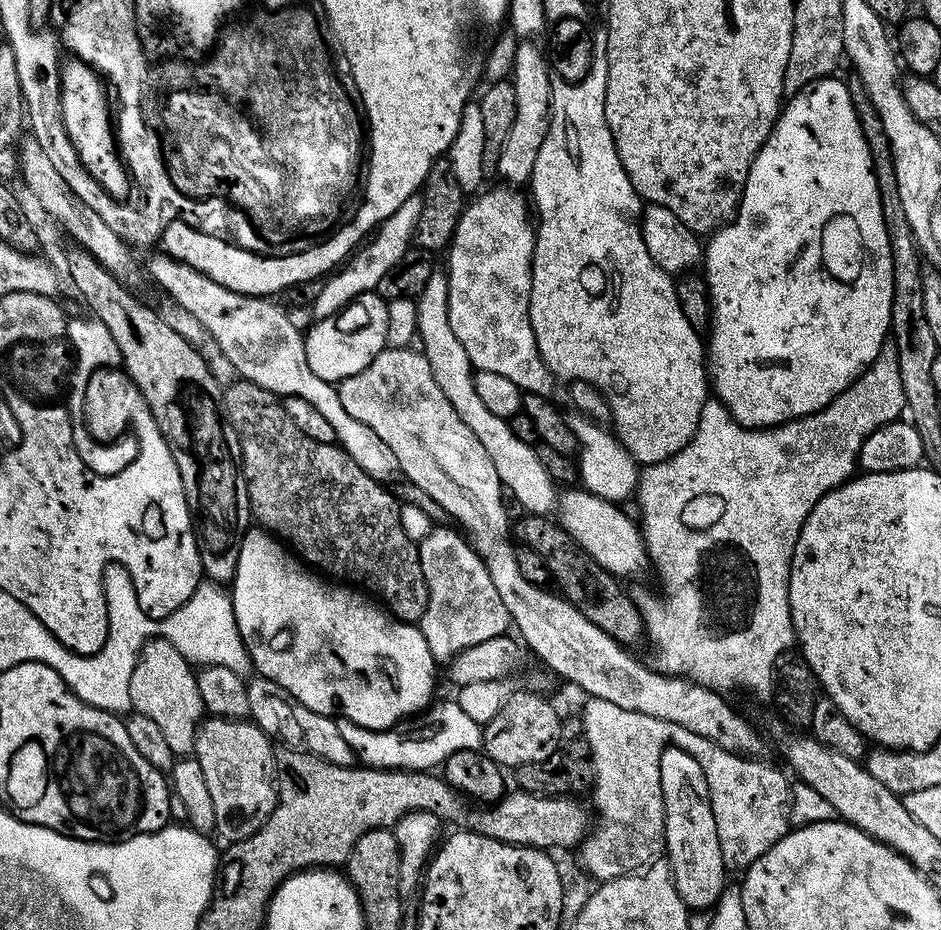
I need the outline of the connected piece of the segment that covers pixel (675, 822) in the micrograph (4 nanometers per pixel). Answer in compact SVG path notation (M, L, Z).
M669 746L660 759L662 778L662 798L664 799L664 850L666 863L672 868L672 877L684 905L690 910L711 909L726 887L726 869L722 858L722 846L718 838L718 826L714 822L712 795L708 789L708 779L702 766L685 748Z

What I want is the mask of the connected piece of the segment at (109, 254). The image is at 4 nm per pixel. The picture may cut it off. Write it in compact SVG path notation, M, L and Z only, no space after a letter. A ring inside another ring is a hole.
M26 136L19 141L20 166L25 170L28 178L28 188L36 196L41 208L48 212L73 239L79 247L99 262L100 267L106 269L116 280L126 284L138 266L132 255L131 247L112 231L102 218L87 206L81 198L69 189L68 184L60 178L53 165L48 162L42 149L31 136Z

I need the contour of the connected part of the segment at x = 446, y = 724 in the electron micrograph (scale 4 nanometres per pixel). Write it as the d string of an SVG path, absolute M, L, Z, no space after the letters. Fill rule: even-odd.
M455 699L433 703L415 721L413 728L397 726L385 728L383 732L375 732L370 728L363 728L358 724L351 724L349 720L339 721L340 734L349 749L360 752L365 765L378 768L394 769L407 768L409 772L422 772L436 770L443 765L450 754L458 754L458 750L470 750L480 748L482 744L482 725ZM421 719L421 720L420 720ZM420 720L420 721L419 721Z

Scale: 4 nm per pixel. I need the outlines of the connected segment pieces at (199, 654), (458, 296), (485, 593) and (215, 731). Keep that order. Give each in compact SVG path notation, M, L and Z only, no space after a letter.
M201 582L186 603L174 610L174 614L159 621L159 635L167 638L193 665L217 664L244 674L250 668L248 648L244 645L244 638L236 621L231 595L220 588L223 587L216 582Z
M499 186L493 190L489 196L484 196L481 200L476 200L467 205L464 211L460 214L460 221L456 223L456 235L453 236L450 247L447 249L448 255L448 274L446 274L446 281L448 285L448 316L452 330L456 336L462 338L464 344L469 349L474 350L477 348L480 353L475 354L474 360L480 363L487 371L497 372L506 378L510 378L515 382L523 391L547 391L547 387L552 382L552 375L544 360L540 356L540 351L537 348L537 338L532 329L532 314L530 305L532 302L532 253L536 250L536 234L534 231L533 221L530 219L530 208L524 200L519 196L519 191L507 190L505 187Z
M450 530L429 531L418 544L422 574L428 587L428 605L418 627L437 662L448 662L468 647L505 635L510 628L507 609L494 588L487 566L459 531L446 531Z
M212 716L205 719L196 729L194 757L201 764L205 775L206 787L214 804L218 832L225 836L225 841L246 839L255 834L267 820L278 802L276 794L276 757L277 749L272 749L273 741L259 726L248 718L229 718Z

